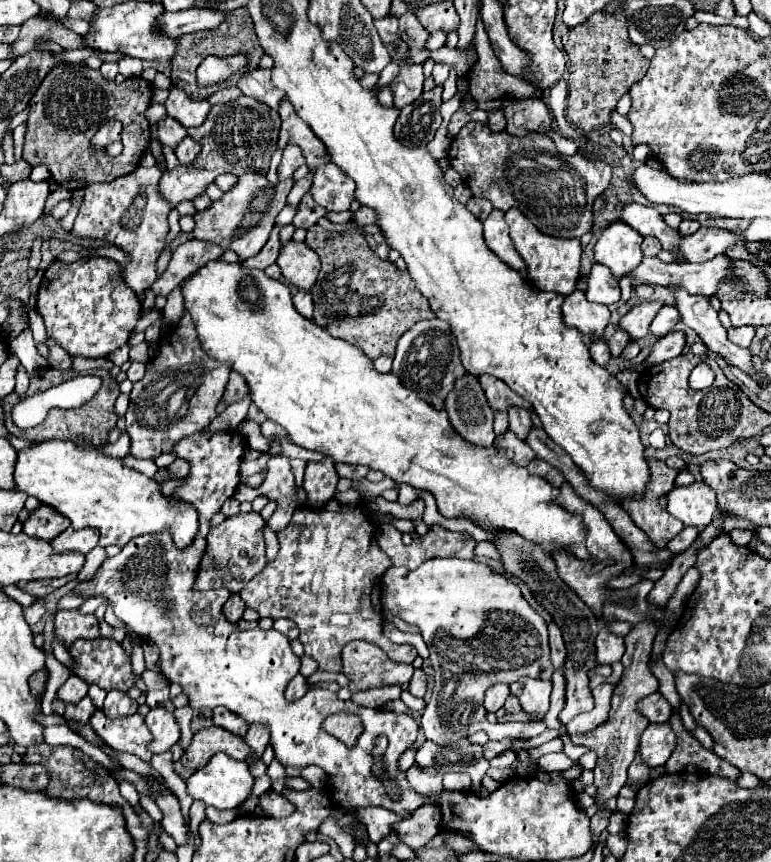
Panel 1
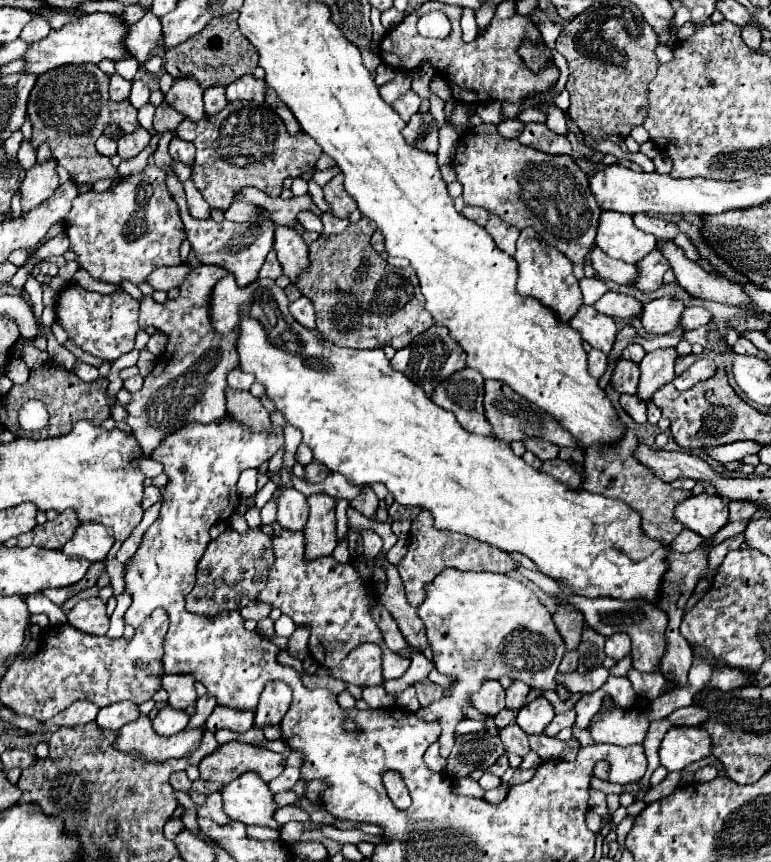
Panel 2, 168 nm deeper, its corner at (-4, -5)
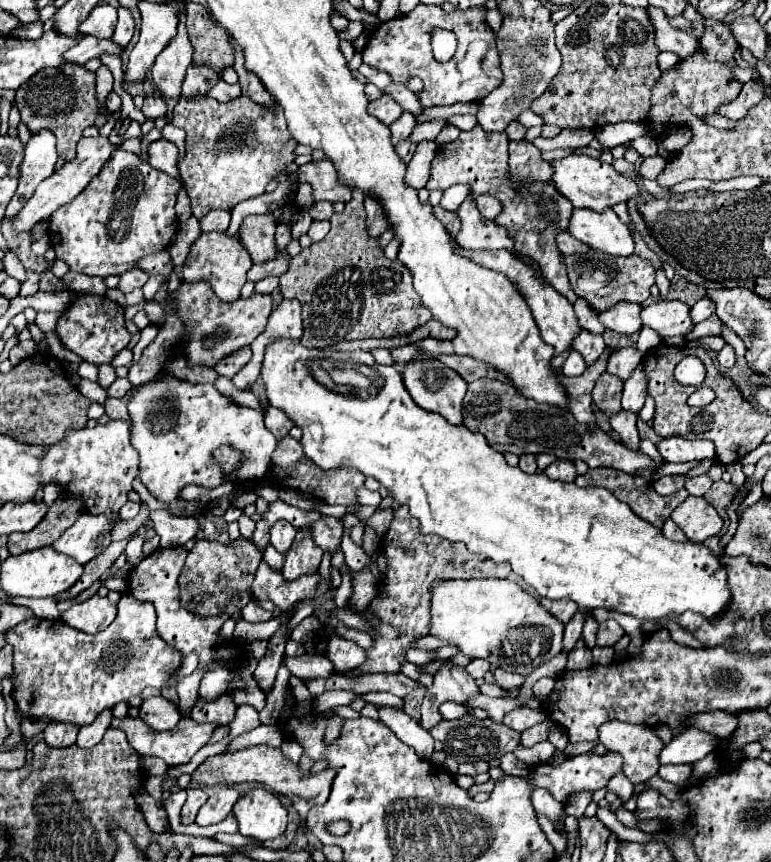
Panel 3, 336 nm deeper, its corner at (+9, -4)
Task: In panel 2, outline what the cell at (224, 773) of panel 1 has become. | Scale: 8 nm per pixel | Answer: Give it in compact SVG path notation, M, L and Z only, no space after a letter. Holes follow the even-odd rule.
M252 771L232 779L232 783L222 785L220 789L224 801L224 813L246 825L266 825L280 829L272 819L278 805L272 799L268 785Z

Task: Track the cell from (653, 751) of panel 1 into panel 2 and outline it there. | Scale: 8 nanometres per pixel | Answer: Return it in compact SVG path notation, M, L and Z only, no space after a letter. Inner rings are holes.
M672 727L660 743L660 765L680 771L686 765L710 755L710 737L702 727Z

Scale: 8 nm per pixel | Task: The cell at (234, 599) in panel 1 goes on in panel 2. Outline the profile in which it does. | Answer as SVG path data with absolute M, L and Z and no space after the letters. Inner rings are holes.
M252 601L252 603L248 603L246 607L240 609L242 619L254 619L254 621L268 617L268 613L270 613L270 607L266 603L258 603L258 601Z

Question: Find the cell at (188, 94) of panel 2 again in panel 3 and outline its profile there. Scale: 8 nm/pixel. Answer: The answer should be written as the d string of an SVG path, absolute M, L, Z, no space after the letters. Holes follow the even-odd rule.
M185 8L179 12L179 26L177 34L171 40L171 44L165 46L165 50L157 56L151 74L155 86L163 92L165 98L179 98L181 96L181 82L185 76L187 66L191 64L193 46L187 38L185 30Z

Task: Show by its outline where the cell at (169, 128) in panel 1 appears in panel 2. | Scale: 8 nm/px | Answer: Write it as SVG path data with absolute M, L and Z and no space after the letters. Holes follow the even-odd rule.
M162 103L160 107L156 107L156 115L154 115L154 129L156 133L166 133L170 131L172 135L176 135L176 127L184 121L184 115L180 115L178 111L174 111L168 103Z

